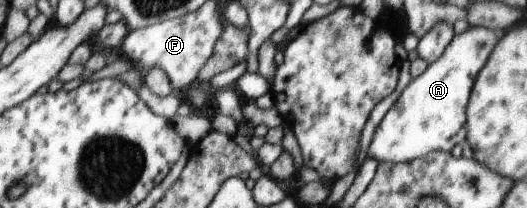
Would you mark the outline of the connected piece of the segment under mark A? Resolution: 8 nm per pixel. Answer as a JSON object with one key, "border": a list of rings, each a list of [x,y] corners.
{"border":[[[480,26],[453,33],[452,41],[446,45],[442,55],[434,63],[427,64],[418,77],[411,79],[386,111],[370,139],[366,155],[374,157],[378,163],[402,163],[425,157],[434,150],[450,152],[462,143],[469,93],[496,42],[494,31]]]}

